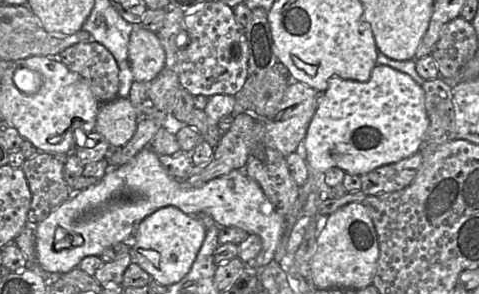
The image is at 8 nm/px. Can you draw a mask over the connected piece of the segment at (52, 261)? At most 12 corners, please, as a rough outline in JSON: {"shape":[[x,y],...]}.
{"shape":[[149,146],[74,192],[36,226],[48,274],[131,242],[174,206],[262,239],[285,219],[238,169],[182,186]]}

